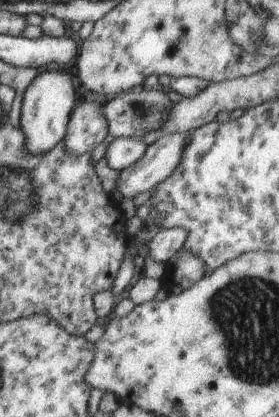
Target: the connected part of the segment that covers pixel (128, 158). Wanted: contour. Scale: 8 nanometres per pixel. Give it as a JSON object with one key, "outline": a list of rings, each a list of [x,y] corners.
{"outline":[[[116,138],[108,147],[105,158],[112,169],[121,172],[136,163],[146,153],[148,146],[144,140]]]}

